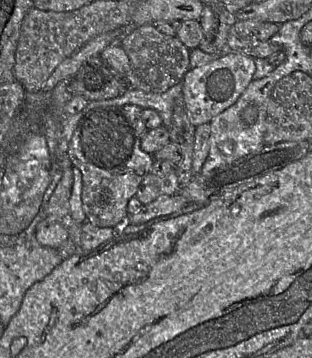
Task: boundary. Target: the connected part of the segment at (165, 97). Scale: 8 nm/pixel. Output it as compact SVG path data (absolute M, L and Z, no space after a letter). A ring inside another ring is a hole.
M178 82L163 93L147 93L135 89L127 89L119 97L107 100L99 100L101 106L123 107L124 105L136 105L142 109L153 109L162 119L162 126L169 128L172 121L173 109L176 98L182 92L182 82Z

